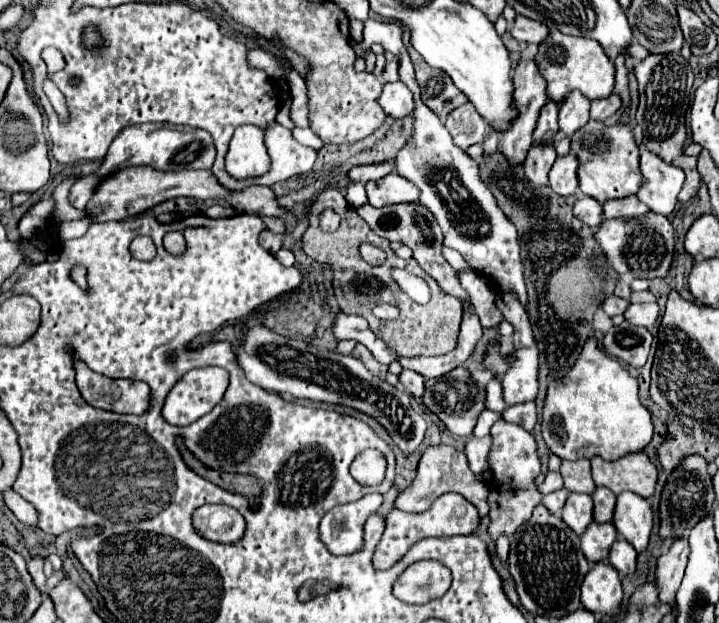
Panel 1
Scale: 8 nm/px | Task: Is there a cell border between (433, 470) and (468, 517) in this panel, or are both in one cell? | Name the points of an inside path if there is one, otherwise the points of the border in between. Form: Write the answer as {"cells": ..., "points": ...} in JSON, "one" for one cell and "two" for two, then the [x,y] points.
{"cells":"two","points":[[397,509],[420,514],[420,512],[429,510],[430,506],[442,494],[455,493],[461,494],[466,500],[477,506],[481,517]]}

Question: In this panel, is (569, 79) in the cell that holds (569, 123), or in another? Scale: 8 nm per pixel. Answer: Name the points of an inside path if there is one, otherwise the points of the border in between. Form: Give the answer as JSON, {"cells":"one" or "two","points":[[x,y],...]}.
{"cells":"two","points":[[559,103],[562,103],[574,90],[580,91],[584,96],[586,96],[586,98],[589,98],[591,101]]}

